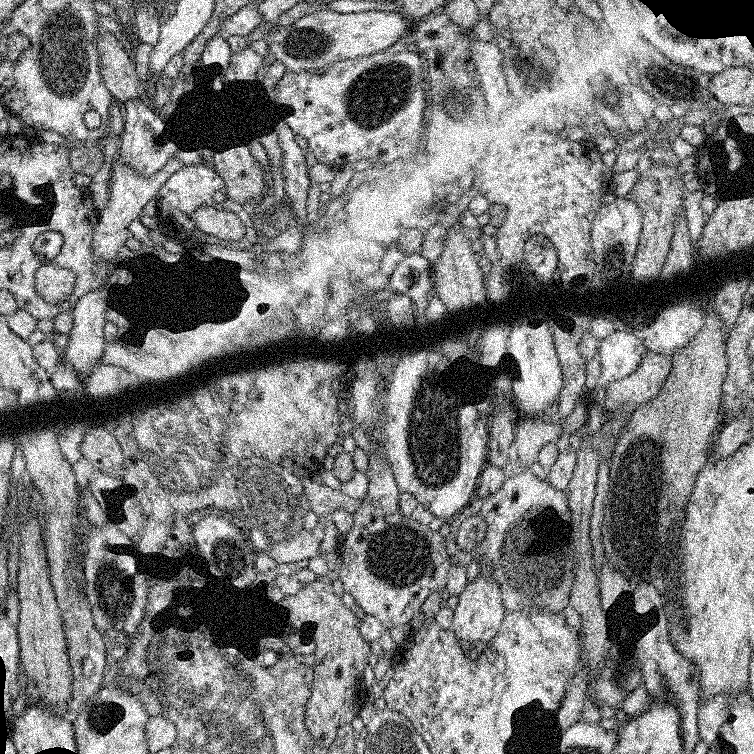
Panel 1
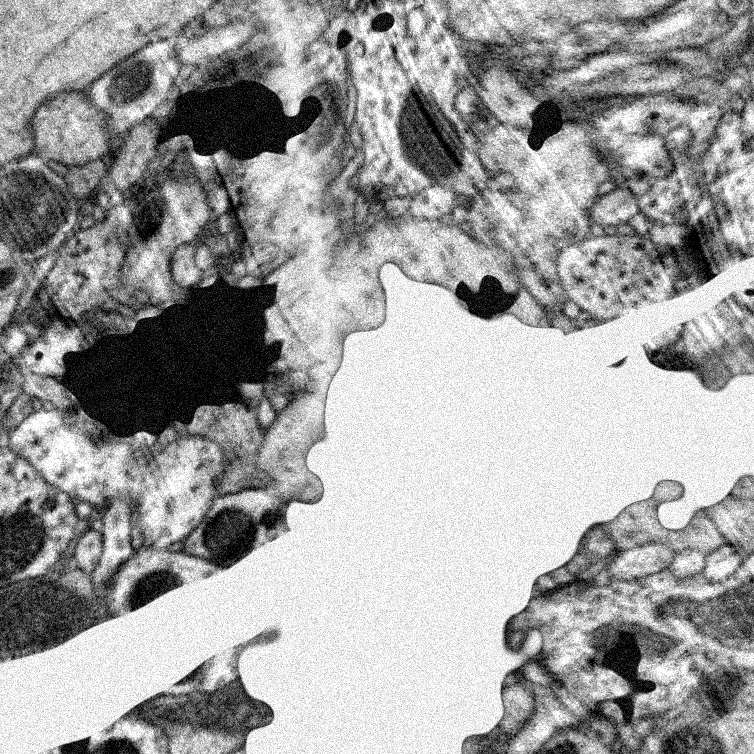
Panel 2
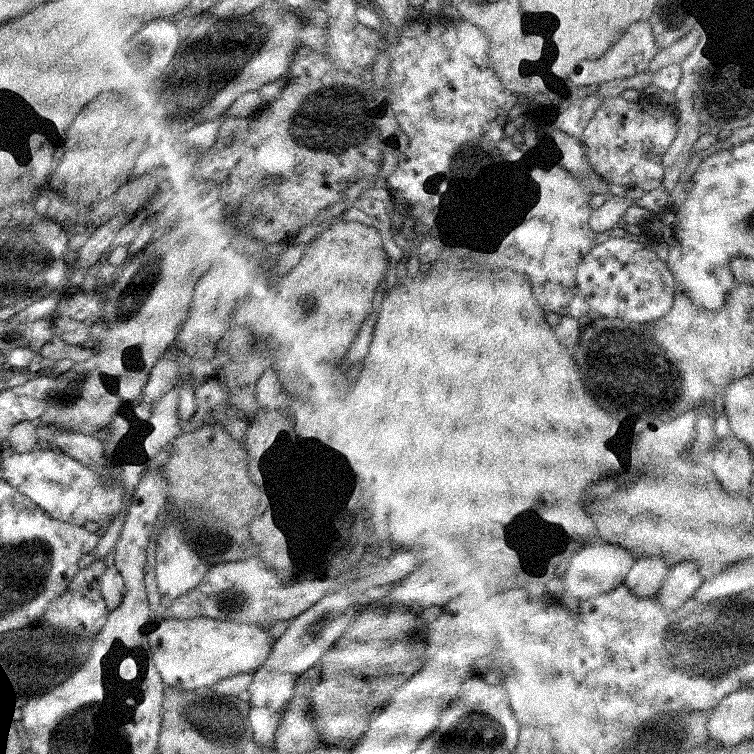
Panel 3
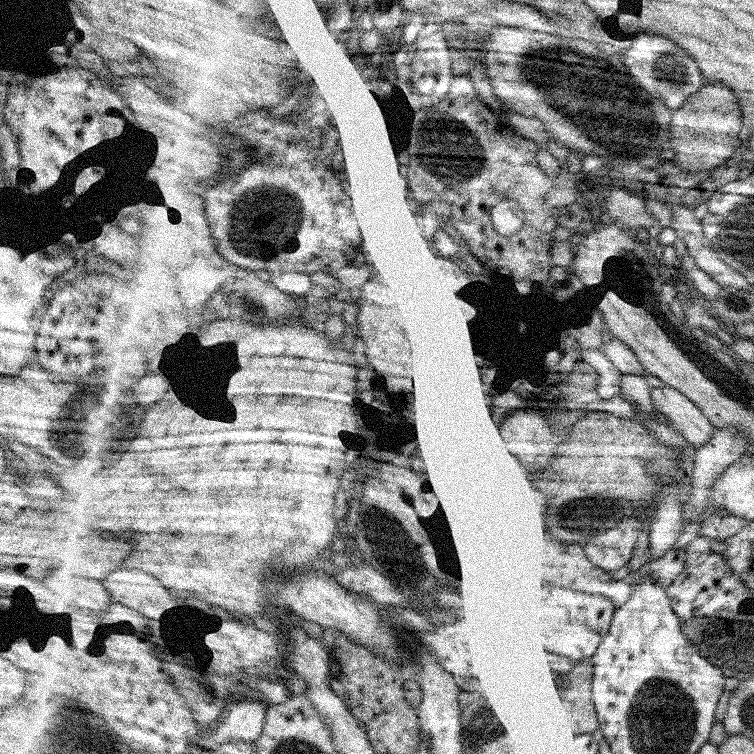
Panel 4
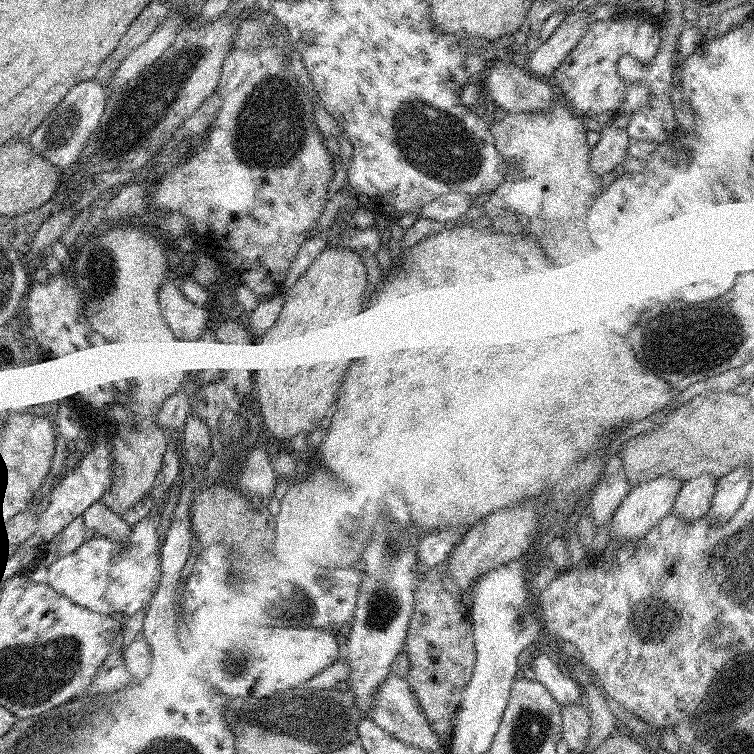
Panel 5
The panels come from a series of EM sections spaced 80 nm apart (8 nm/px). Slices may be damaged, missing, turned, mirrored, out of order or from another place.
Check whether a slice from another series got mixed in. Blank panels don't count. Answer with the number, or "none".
1

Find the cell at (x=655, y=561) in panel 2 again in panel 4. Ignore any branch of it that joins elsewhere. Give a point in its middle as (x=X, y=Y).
(x=134, y=589)

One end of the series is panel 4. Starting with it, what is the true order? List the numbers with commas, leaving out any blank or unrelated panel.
4, 3, 5, 2

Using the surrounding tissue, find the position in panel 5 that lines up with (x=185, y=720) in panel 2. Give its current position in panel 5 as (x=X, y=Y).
(x=245, y=721)

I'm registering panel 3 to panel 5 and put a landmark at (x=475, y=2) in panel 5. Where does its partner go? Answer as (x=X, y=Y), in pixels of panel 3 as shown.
(x=536, y=48)

